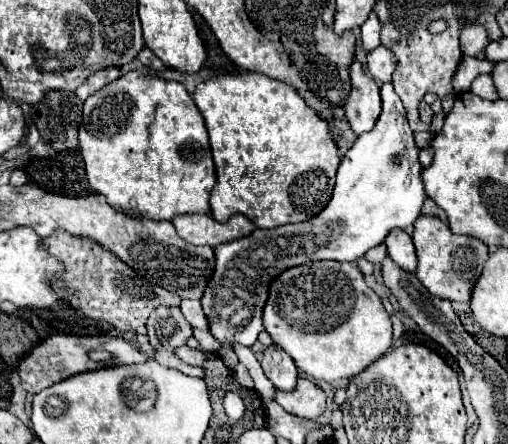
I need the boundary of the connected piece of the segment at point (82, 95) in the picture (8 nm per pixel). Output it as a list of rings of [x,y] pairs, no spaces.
[[[110,66],[110,68],[106,68],[106,70],[100,70],[100,72],[92,74],[92,76],[76,90],[76,96],[84,102],[88,96],[92,96],[94,92],[98,92],[98,90],[104,88],[106,84],[114,82],[118,76],[120,76],[120,70],[114,68],[114,66]]]

